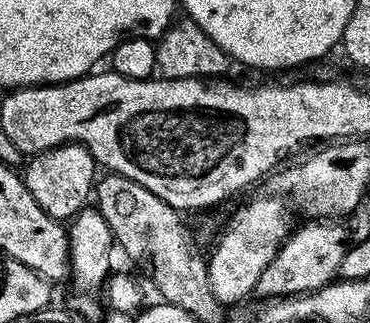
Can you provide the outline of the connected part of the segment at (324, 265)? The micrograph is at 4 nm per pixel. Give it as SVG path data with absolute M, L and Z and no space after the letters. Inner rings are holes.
M309 220L305 225L292 231L292 234L280 245L278 253L266 266L264 272L255 284L254 293L263 297L263 300L278 300L284 297L298 297L301 294L319 290L321 287L330 285L336 279L341 260L347 251L347 232L339 223L333 224L331 220Z

